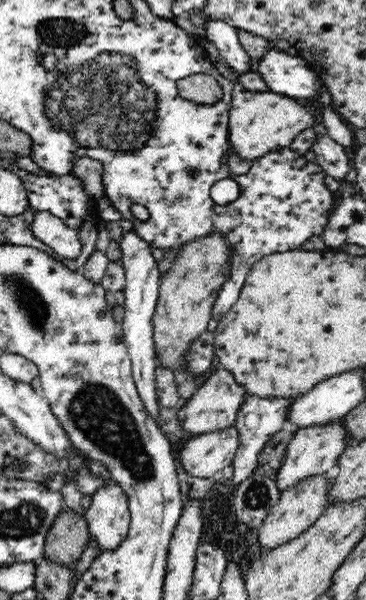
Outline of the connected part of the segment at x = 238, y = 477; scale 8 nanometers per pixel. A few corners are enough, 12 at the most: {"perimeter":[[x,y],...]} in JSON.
{"perimeter":[[247,395],[235,421],[233,485],[259,470],[271,436],[288,429],[293,399]]}

